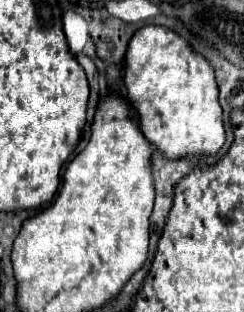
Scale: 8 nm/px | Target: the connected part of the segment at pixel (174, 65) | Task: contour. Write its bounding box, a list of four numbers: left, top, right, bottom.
[124,26,226,158]

